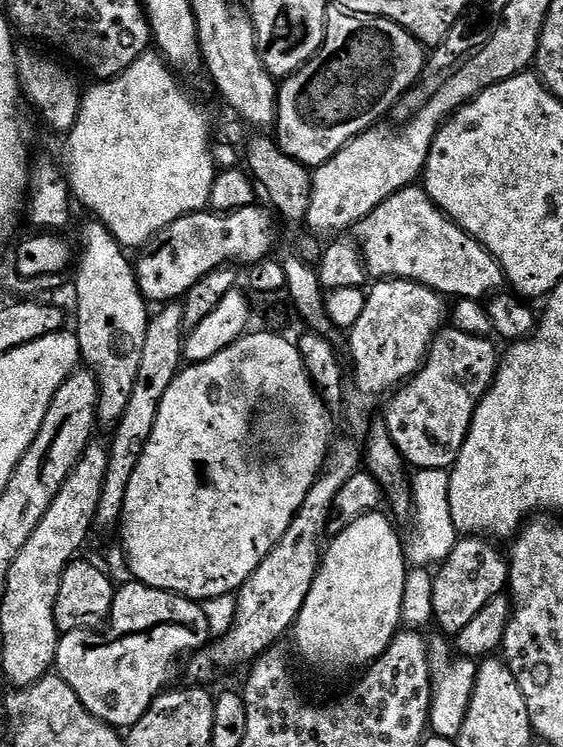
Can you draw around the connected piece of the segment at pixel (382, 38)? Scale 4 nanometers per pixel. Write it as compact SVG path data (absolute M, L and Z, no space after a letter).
M339 6L329 7L328 20L324 23L324 41L322 42L322 46L293 76L283 77L282 83L279 85L276 93L275 143L286 155L292 159L296 159L298 163L304 164L309 170L322 167L330 158L334 158L334 154L338 154L338 150L342 150L342 146L346 146L354 137L361 136L369 128L377 127L383 121L380 119L383 116L387 117L391 113L392 109L396 107L396 103L400 101L401 96L420 79L420 76L424 72L425 63L425 45L421 44L419 40L414 39L405 28L398 26L392 20L386 20L383 16L357 16L353 13L345 12Z

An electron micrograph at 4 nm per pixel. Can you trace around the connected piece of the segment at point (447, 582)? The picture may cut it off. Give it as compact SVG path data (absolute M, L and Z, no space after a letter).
M484 538L457 539L454 550L435 569L433 580L433 614L435 626L441 633L454 638L495 596L509 587L509 561Z

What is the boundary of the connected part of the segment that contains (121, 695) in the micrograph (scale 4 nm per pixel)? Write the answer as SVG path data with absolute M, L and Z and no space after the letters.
M133 582L116 588L107 628L104 637L96 630L63 633L54 668L91 716L117 730L127 730L165 691L172 663L209 643L208 619L203 603Z

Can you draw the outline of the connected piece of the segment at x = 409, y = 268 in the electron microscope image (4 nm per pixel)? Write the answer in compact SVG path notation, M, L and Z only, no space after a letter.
M423 187L398 190L355 225L355 232L354 240L369 277L412 280L456 300L483 301L505 287L499 262L469 232L444 215Z

